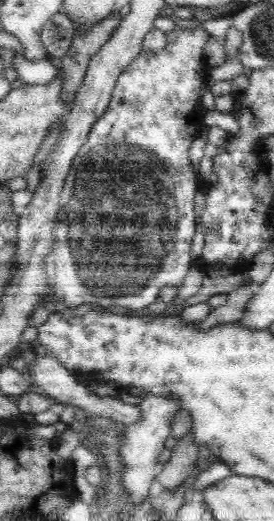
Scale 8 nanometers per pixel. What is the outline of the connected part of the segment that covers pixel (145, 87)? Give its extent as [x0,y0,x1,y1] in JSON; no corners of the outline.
[50,23,210,312]

